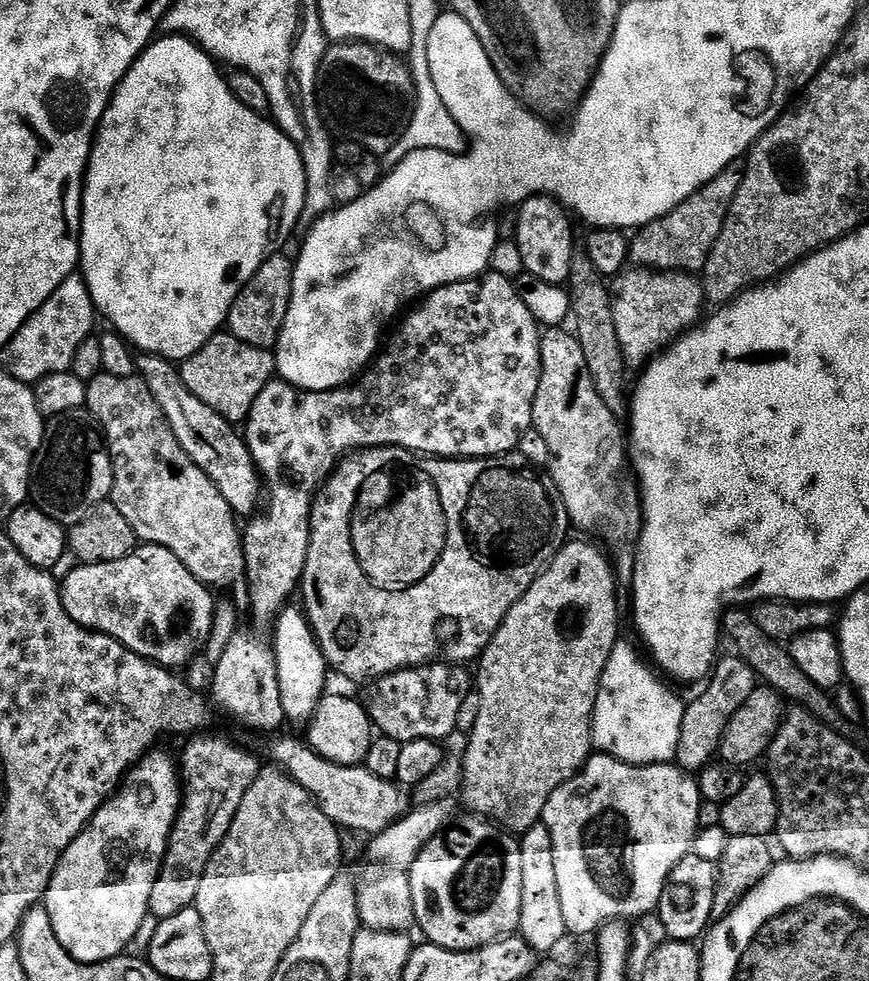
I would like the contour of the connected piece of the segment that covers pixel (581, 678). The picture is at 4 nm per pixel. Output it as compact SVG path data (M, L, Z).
M557 558L544 569L527 589L525 595L506 614L501 628L494 633L492 640L486 645L483 655L478 660L480 665L480 680L478 676L478 691L482 698L482 710L478 713L477 724L468 738L468 749L464 752L464 781L462 796L469 804L473 813L495 818L507 831L513 834L523 834L541 823L544 807L548 804L550 794L570 778L574 778L584 768L588 757L593 755L592 715L596 709L596 699L600 689L600 679L606 670L606 662L614 650L617 640L621 639L620 604L616 601L616 584L618 572L613 561L609 560L564 560Z

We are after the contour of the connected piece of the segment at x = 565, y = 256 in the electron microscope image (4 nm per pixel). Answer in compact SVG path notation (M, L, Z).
M537 194L519 205L517 212L520 213L516 216L516 244L520 247L520 260L528 271L527 275L547 284L567 285L572 278L572 260L578 255L576 244L572 241L573 217L569 209L554 196Z

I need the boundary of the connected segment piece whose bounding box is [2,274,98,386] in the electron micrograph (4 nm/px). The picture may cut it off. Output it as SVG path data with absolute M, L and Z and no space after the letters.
M79 275L69 276L58 290L34 315L12 336L12 341L2 349L3 368L18 382L34 386L50 374L73 371L72 363L80 352L80 347L88 340L92 327L98 321L98 313L88 283Z

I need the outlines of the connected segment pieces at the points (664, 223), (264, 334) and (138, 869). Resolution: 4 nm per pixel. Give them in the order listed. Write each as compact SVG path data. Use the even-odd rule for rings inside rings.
M735 167L727 168L691 198L682 201L673 212L667 212L661 220L655 220L654 223L639 229L630 240L631 263L665 272L699 273L708 263L712 248L720 236L720 231L724 229L730 206L740 189L742 176L736 171Z
M269 255L258 271L252 275L251 280L240 289L226 321L227 331L239 340L250 346L269 350L275 349L280 343L280 331L286 322L286 314L292 298L293 261L276 255Z
M161 750L149 751L148 755L129 771L124 777L118 791L108 801L96 811L96 817L88 823L82 835L74 838L74 842L62 854L60 865L56 868L56 874L52 877L50 886L46 893L46 905L48 911L46 917L53 924L54 934L62 942L64 949L69 952L74 959L83 964L100 964L103 960L113 960L121 955L124 948L140 932L140 927L144 924L144 919L150 916L150 898L154 890L156 879L160 876L160 867L164 865L164 855L168 853L168 842L172 838L173 829L176 827L176 820L180 817L180 806L182 803L182 776L178 771L178 764L171 760L166 753Z

